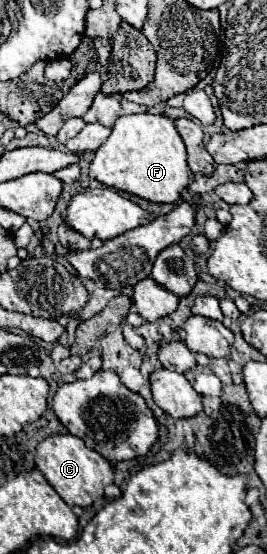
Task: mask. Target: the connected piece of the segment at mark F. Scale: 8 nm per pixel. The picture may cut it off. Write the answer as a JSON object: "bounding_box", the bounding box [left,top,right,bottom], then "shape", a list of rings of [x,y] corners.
{"bounding_box":[89,112,191,202],"shape":[[[143,112],[143,114],[131,114],[131,116],[117,118],[109,140],[95,152],[95,156],[91,160],[89,176],[99,180],[105,186],[113,186],[117,190],[131,192],[131,194],[141,196],[151,202],[177,202],[181,192],[189,184],[191,170],[187,166],[187,154],[185,154],[183,140],[181,140],[173,120],[169,120],[165,114]]]}

